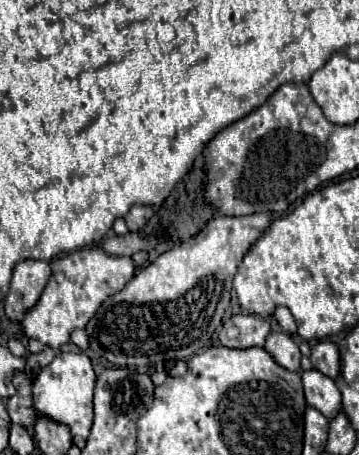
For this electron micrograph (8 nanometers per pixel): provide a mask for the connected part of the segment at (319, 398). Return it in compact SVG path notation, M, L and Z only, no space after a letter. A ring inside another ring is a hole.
M308 369L302 371L300 375L302 375L306 403L318 409L326 419L334 419L342 409L340 391L334 385L334 381L324 373L318 373L318 369Z

